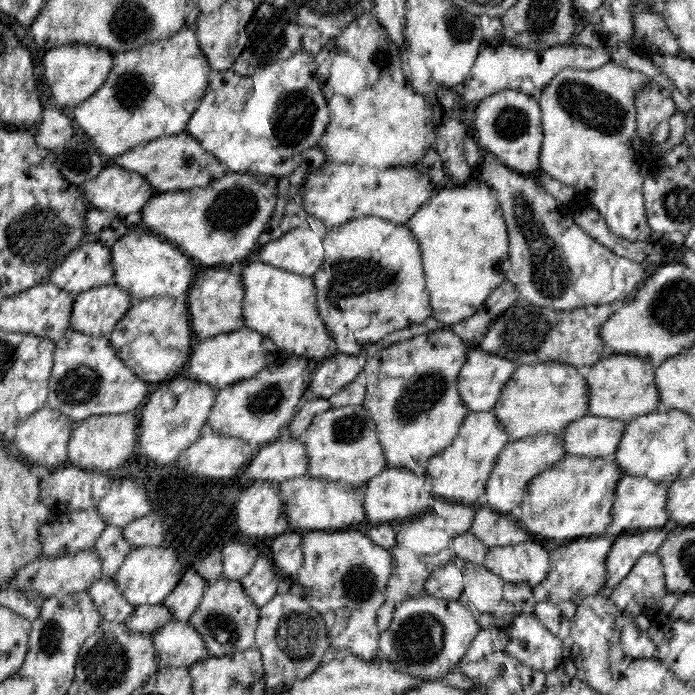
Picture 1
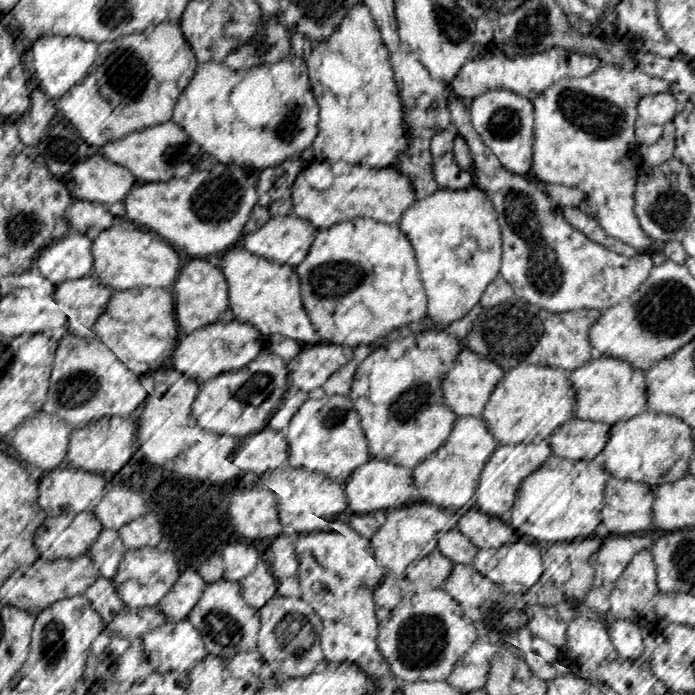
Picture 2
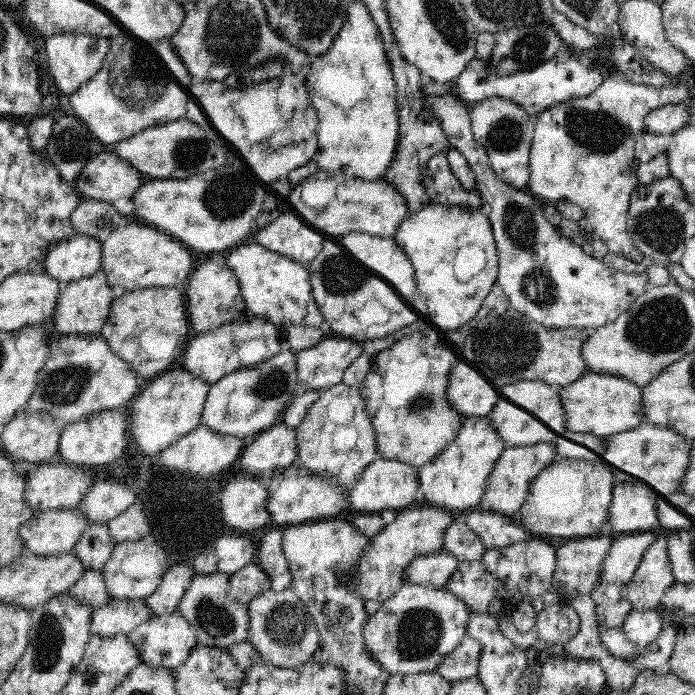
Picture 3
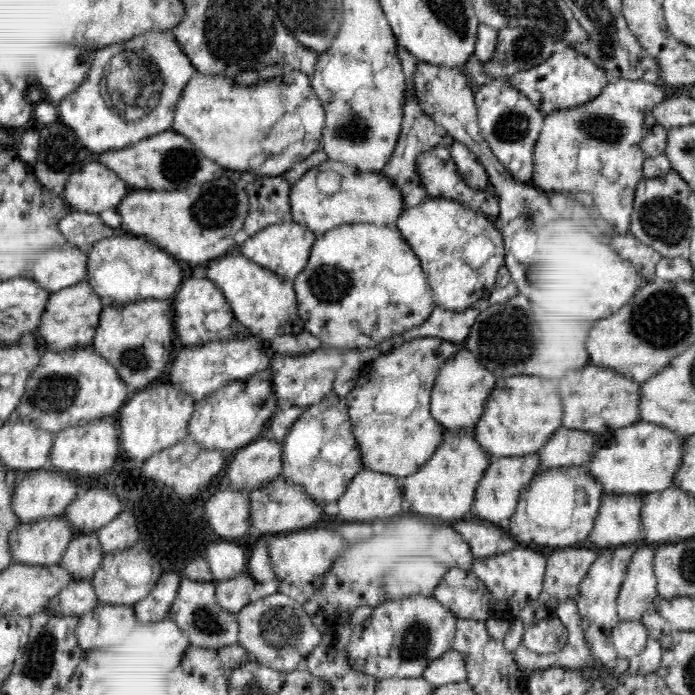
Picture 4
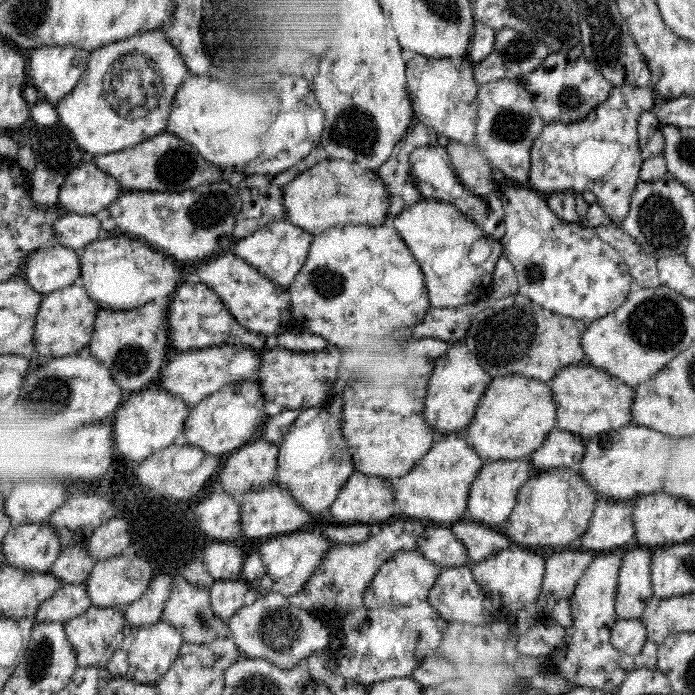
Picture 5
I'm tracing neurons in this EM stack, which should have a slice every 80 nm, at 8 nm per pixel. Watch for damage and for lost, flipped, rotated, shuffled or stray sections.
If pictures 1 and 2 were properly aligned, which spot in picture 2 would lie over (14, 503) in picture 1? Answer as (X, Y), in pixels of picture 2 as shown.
(18, 502)

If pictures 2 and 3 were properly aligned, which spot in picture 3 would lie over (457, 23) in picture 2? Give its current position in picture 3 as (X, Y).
(459, 34)

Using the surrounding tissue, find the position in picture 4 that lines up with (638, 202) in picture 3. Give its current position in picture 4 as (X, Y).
(647, 192)

